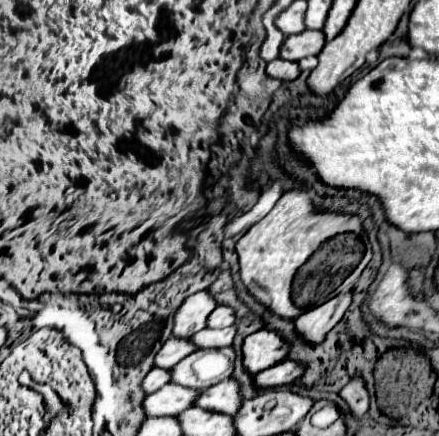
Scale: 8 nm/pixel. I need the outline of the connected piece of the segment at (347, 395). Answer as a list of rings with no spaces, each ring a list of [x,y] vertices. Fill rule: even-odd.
[[[360,375],[352,377],[350,383],[342,387],[340,397],[348,403],[350,413],[352,413],[356,419],[360,419],[360,417],[368,411],[368,407],[370,407],[370,393],[368,393],[368,389],[366,389],[366,381],[364,381]]]

